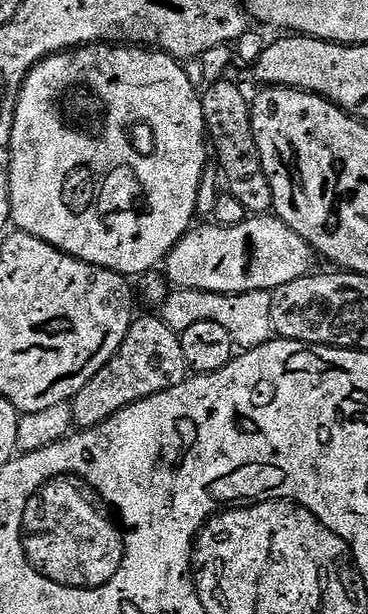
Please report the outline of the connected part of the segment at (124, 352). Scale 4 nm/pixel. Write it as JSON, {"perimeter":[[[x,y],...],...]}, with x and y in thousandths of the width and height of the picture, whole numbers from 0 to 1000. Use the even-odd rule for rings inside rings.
{"perimeter":[[[432,513],[372,515],[299,591],[288,591],[288,598],[277,598],[277,604],[266,604],[266,611],[255,611],[255,617],[245,617],[245,624],[234,624],[234,630],[223,630],[223,637],[212,637],[212,643],[196,648],[198,694],[209,700],[266,695],[288,689],[288,682],[321,676],[321,669],[386,650],[408,650],[408,643],[484,630],[514,612],[505,578],[495,578],[489,544],[451,533]]]}

